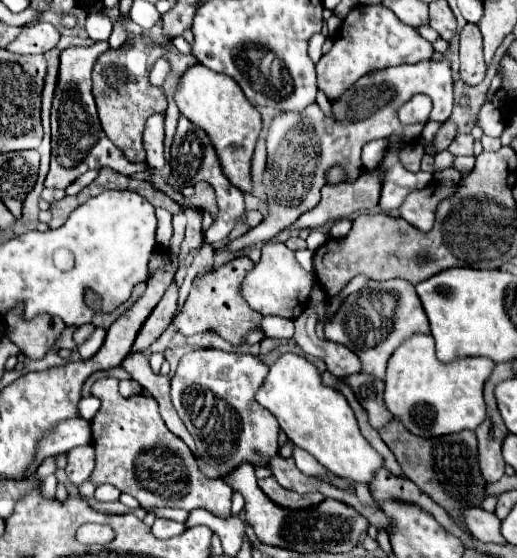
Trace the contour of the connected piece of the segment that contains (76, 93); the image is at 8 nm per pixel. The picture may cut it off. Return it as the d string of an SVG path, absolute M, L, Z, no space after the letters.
M94 41L90 47L68 47L60 51L60 69L58 69L58 83L52 99L52 163L48 177L44 181L46 187L66 189L78 175L86 173L88 169L98 169L100 165L112 167L122 175L134 175L146 169L146 163L130 163L122 151L106 137L100 127L96 115L96 103L92 95L92 67L98 55L110 49L108 41Z

